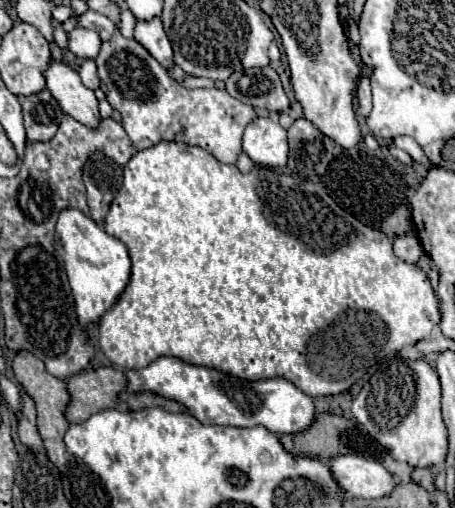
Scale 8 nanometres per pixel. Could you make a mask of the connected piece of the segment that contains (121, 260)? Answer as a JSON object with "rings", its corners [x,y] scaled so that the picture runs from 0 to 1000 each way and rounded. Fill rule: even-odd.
{"rings":[[[136,411],[123,435],[123,490],[141,510],[141,530],[167,593],[167,616],[176,636],[202,648],[202,636],[255,596],[259,581],[286,549],[286,506],[268,474],[237,463],[224,443],[202,435],[176,411]]]}

